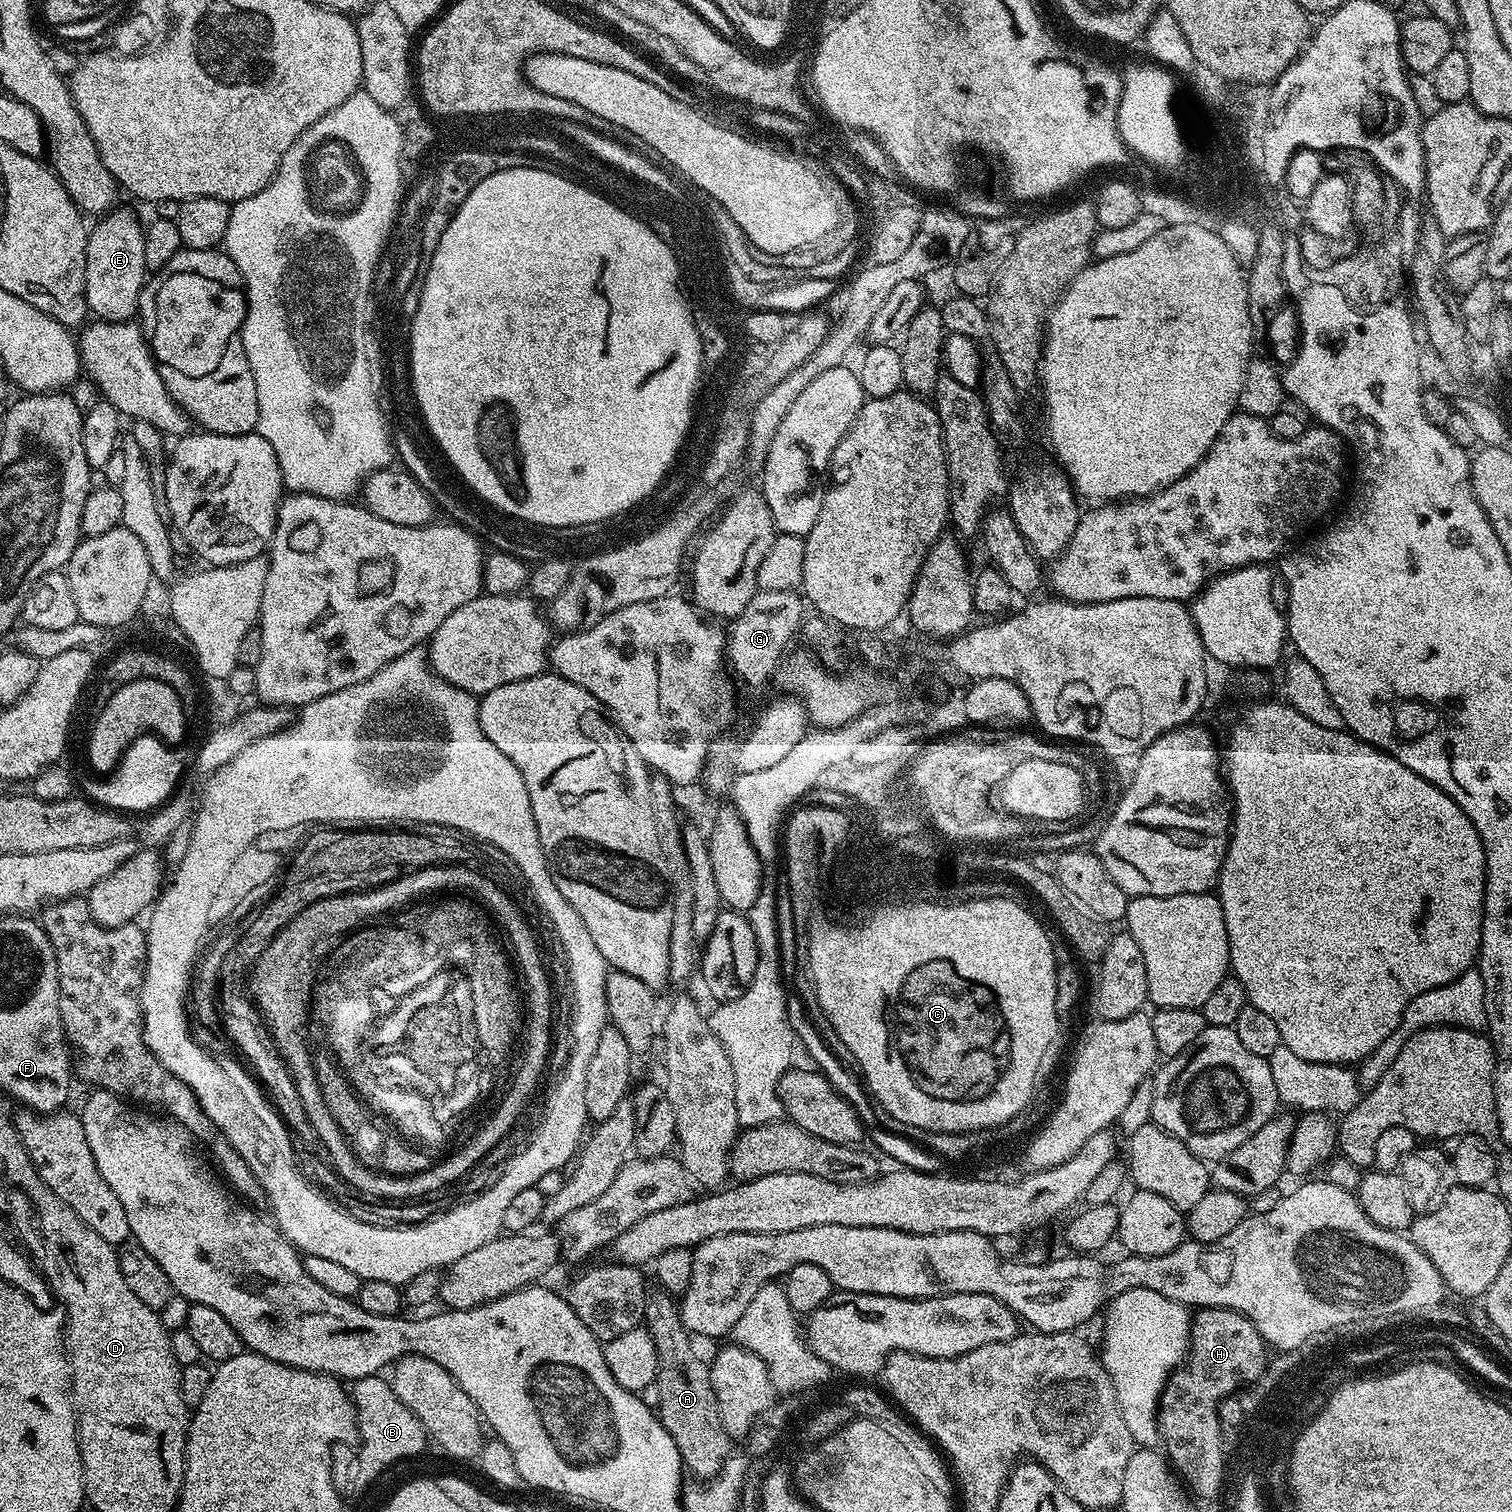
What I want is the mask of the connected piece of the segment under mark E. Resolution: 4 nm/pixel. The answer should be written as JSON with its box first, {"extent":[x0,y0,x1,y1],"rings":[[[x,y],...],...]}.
{"extent":[84,206,146,324],"rings":[[[117,206],[111,212],[103,213],[95,225],[91,225],[86,246],[86,286],[84,297],[88,311],[97,321],[123,324],[137,315],[140,306],[140,292],[146,283],[146,246],[144,245],[145,225],[128,208]]]}

